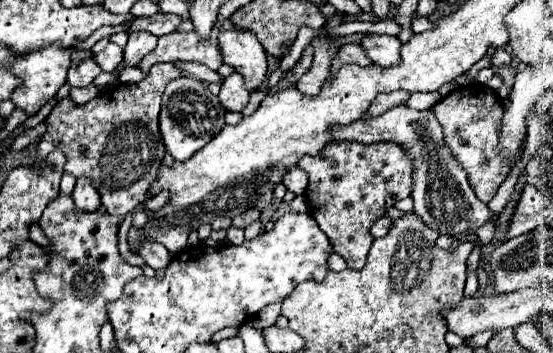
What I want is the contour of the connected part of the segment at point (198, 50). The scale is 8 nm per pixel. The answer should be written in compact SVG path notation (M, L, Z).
M228 20L218 22L208 40L196 40L194 32L188 32L188 34L170 32L166 36L160 36L154 52L146 54L140 60L138 68L148 72L158 62L200 62L200 64L206 64L210 70L218 70L222 66L222 56L220 56L216 32L220 28L230 28L230 26L232 24Z

